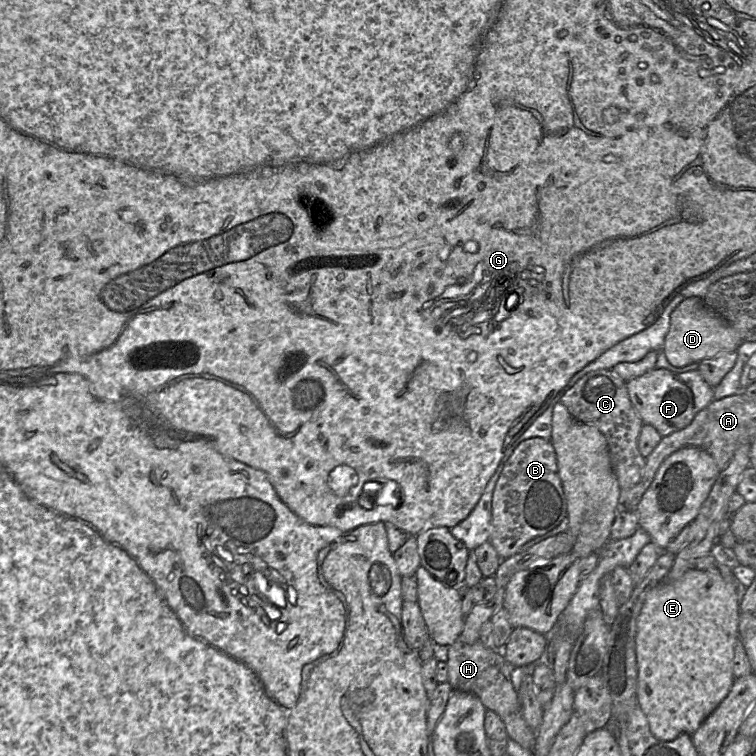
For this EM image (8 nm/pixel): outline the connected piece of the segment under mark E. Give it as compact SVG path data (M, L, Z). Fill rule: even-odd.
M690 569L681 578L675 581L662 581L649 591L637 620L636 659L638 682L636 697L655 738L660 741L673 741L681 734L692 735L729 694L735 681L733 659L735 645L739 639L739 619L739 593L737 594L736 587L712 572Z

